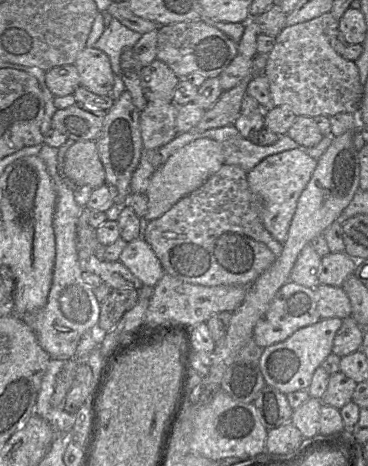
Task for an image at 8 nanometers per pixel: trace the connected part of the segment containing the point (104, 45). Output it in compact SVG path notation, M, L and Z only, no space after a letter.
M112 18L93 47L102 50L109 58L115 76L120 75L120 57L124 49L133 49L142 34L135 32Z

